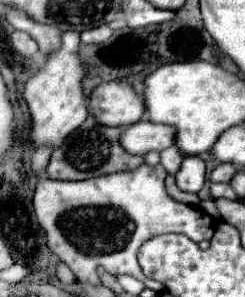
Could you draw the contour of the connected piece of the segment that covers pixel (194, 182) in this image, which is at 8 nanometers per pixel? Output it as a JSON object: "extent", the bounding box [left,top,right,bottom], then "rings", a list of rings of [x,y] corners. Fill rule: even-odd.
{"extent":[175,156,205,192],"rings":[[[187,156],[175,178],[181,190],[199,192],[205,184],[205,162],[199,156]]]}

